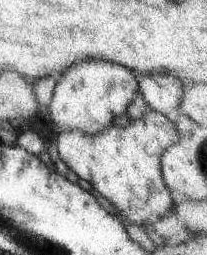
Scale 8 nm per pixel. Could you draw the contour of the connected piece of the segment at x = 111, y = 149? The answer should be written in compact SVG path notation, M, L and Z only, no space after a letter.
M150 109L140 120L132 120L130 126L119 128L110 126L96 136L82 134L82 132L61 130L56 133L54 142L62 161L70 168L83 184L89 183L93 192L97 191L106 198L118 210L122 218L127 218L136 226L143 229L146 234L154 230L154 224L166 217L170 217L174 210L174 201L166 182L162 178L161 162L162 154L166 148L174 146L179 139L176 125L166 115L154 112Z

